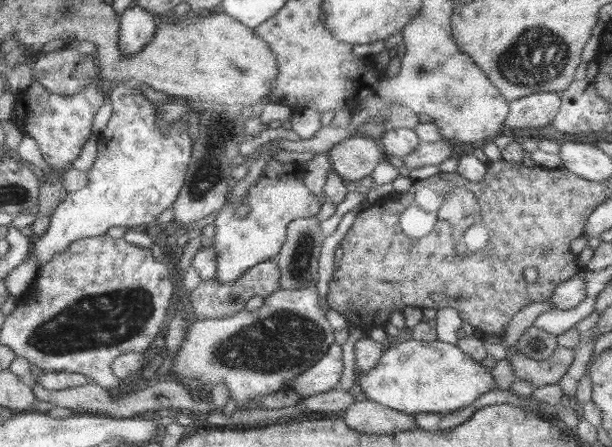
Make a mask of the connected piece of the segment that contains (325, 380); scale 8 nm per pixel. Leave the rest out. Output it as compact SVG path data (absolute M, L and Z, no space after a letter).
M335 343L316 364L289 380L289 389L306 398L330 389L339 388L343 369L343 349Z

